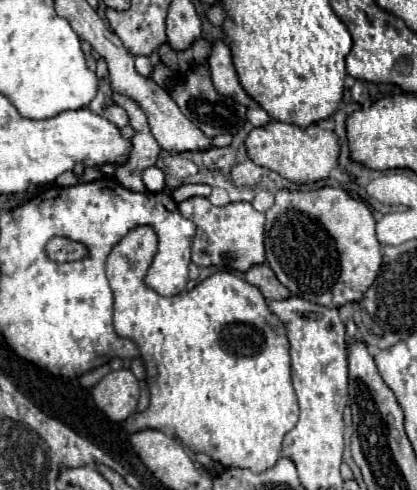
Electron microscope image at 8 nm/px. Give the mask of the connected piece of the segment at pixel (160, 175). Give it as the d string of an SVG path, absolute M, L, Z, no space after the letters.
M156 166L144 170L142 180L146 184L146 190L150 190L150 192L162 192L166 188L166 174Z

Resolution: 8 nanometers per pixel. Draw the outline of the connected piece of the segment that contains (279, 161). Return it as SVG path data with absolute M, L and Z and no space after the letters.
M270 122L266 128L254 128L246 138L246 150L254 164L278 172L282 178L294 184L310 184L326 180L334 168L338 168L340 142L338 136L328 130L312 124L308 128L298 128L284 122Z

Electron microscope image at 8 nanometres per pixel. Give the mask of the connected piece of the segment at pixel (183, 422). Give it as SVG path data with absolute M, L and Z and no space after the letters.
M136 226L112 248L112 252L106 260L106 276L108 276L110 288L114 292L114 330L116 330L116 334L120 334L124 338L132 338L138 344L142 360L146 364L146 384L148 384L148 390L150 390L150 406L144 412L132 414L124 422L126 430L130 434L142 432L142 430L160 430L168 436L176 436L192 452L204 452L214 462L220 462L226 468L236 466L236 468L248 468L248 470L256 470L256 472L264 472L264 470L272 468L278 462L278 458L282 456L282 440L284 440L286 432L290 432L296 426L298 416L300 416L298 400L296 400L292 380L290 380L290 356L288 356L288 338L286 338L284 324L278 320L276 314L270 312L270 308L268 308L264 296L260 294L260 290L252 284L248 284L242 278L238 278L232 272L216 272L210 278L206 278L204 282L200 282L198 286L194 286L192 290L170 296L170 298L164 298L164 296L156 294L144 282L146 272L148 272L156 252L158 252L158 236L156 236L154 228L152 226Z

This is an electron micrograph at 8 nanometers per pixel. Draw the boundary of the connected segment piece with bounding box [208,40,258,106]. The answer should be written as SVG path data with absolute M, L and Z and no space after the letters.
M216 40L212 44L212 52L210 52L210 58L208 58L208 66L210 66L212 82L214 82L216 90L220 90L220 94L230 96L230 98L236 98L236 102L240 102L244 106L258 106L244 92L244 88L240 86L238 76L236 76L236 70L234 70L234 64L232 64L230 48L222 40Z

